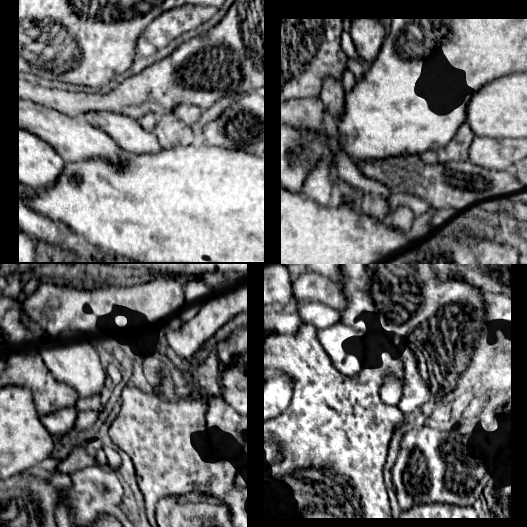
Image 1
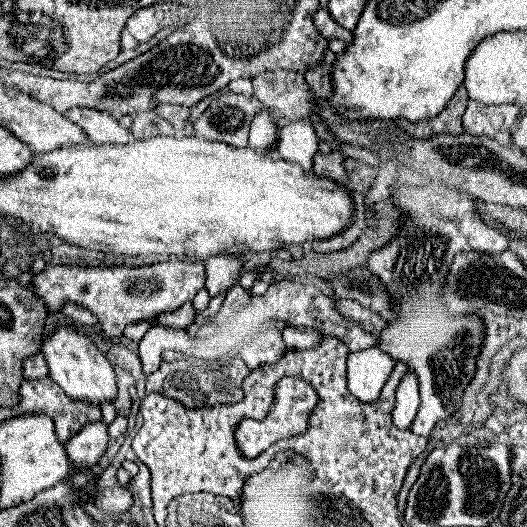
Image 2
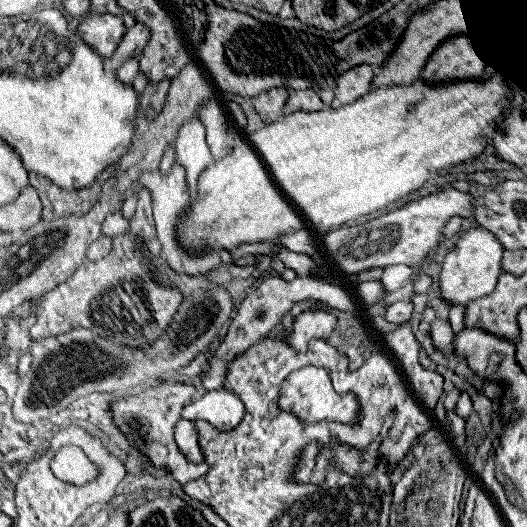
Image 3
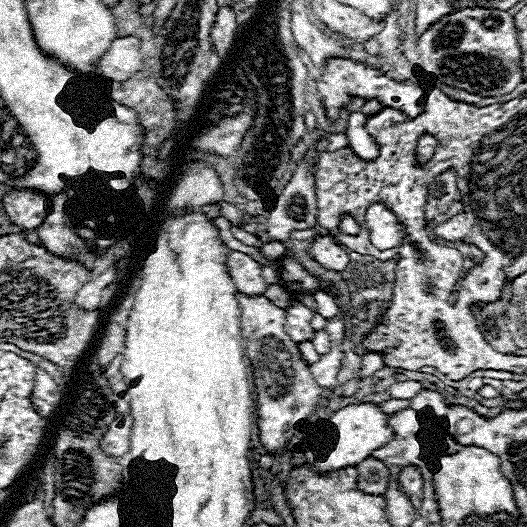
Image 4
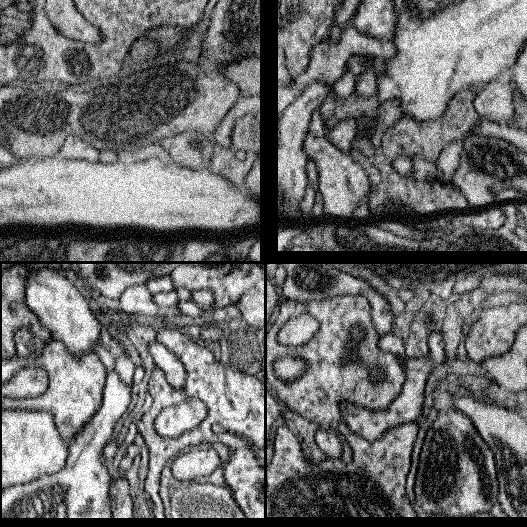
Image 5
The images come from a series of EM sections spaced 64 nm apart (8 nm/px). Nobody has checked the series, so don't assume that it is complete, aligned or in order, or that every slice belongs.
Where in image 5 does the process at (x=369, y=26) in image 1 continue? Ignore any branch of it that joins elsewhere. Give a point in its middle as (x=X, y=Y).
(x=376, y=17)

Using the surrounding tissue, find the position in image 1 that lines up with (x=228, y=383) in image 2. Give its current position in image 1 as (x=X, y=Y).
(x=207, y=375)

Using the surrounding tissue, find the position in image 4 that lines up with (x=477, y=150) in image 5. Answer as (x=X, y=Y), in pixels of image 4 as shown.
(x=170, y=75)

